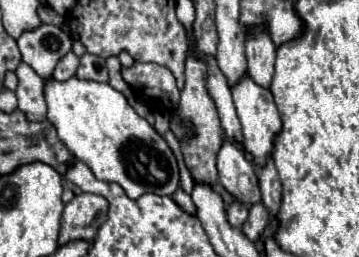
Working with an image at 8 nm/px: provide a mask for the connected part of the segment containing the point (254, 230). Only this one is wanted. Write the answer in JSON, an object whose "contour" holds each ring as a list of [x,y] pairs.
{"contour":[[[256,203],[256,205],[250,207],[250,215],[248,215],[248,221],[242,225],[242,233],[244,233],[250,241],[256,241],[256,239],[262,235],[264,227],[268,225],[268,221],[270,221],[268,211],[264,209],[262,203]]]}

